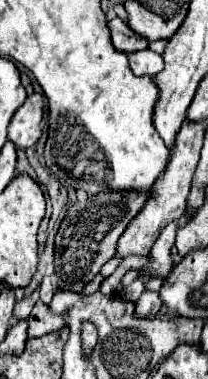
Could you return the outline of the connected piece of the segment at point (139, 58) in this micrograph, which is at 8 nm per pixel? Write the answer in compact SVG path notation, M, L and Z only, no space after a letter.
M142 50L142 52L130 52L128 54L130 68L136 76L150 76L154 78L162 70L162 56L152 52L152 50Z

